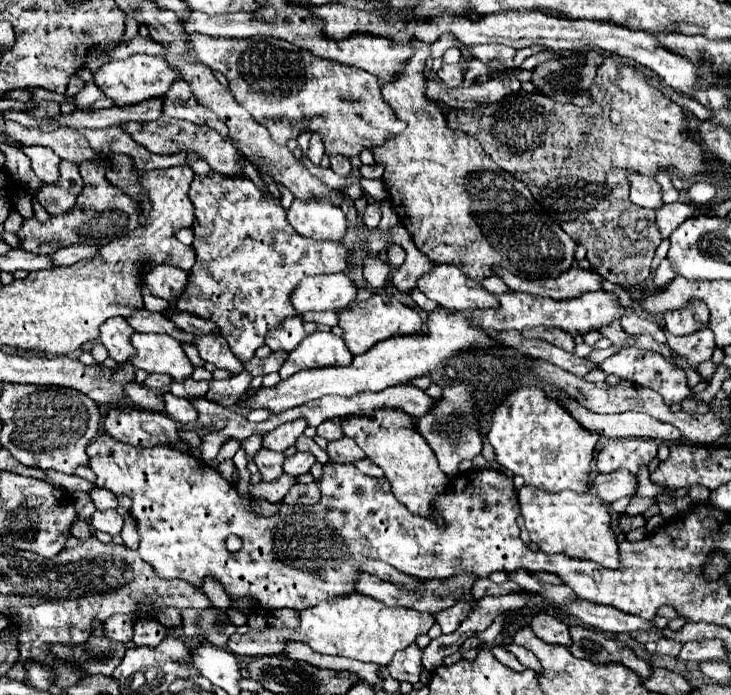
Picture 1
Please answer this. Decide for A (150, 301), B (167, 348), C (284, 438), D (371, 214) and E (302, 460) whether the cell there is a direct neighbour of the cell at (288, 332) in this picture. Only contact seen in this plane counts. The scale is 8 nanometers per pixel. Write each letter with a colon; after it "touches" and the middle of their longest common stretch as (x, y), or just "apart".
A: apart
B: apart
C: apart
D: apart
E: apart

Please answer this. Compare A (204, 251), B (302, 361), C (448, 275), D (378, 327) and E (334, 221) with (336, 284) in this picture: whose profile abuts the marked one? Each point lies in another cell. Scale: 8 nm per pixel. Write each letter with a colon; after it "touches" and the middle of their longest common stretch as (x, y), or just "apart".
A: touches (307, 277)
B: apart
C: apart
D: touches (345, 307)
E: apart

